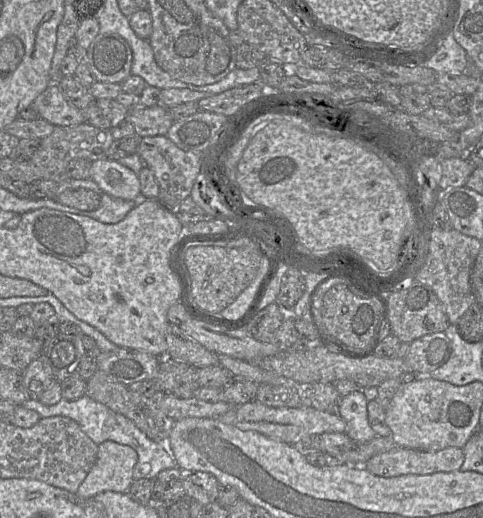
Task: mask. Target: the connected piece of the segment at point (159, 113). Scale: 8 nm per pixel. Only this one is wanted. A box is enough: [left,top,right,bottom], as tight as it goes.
[125,105,174,138]

